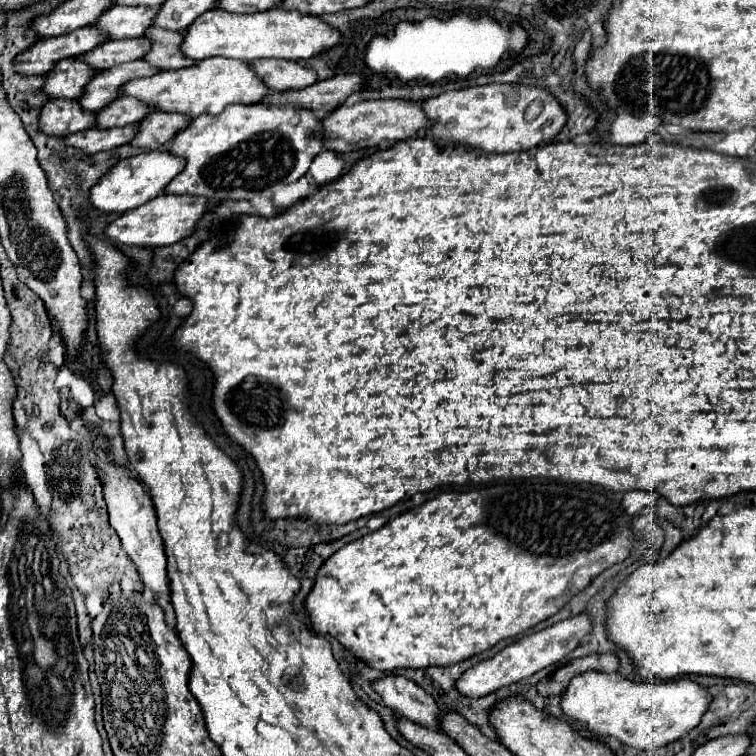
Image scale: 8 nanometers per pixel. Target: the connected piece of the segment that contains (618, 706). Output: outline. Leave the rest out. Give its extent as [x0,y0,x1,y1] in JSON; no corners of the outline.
[561,672,709,750]

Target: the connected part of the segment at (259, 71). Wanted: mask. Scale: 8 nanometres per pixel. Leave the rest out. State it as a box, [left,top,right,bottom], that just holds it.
[247,58,317,90]

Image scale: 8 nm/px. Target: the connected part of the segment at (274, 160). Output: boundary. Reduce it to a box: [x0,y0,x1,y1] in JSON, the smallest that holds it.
[165,104,321,200]

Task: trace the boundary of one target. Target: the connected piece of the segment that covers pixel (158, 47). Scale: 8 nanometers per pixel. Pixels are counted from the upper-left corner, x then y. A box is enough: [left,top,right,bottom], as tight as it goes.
[143,28,195,70]

